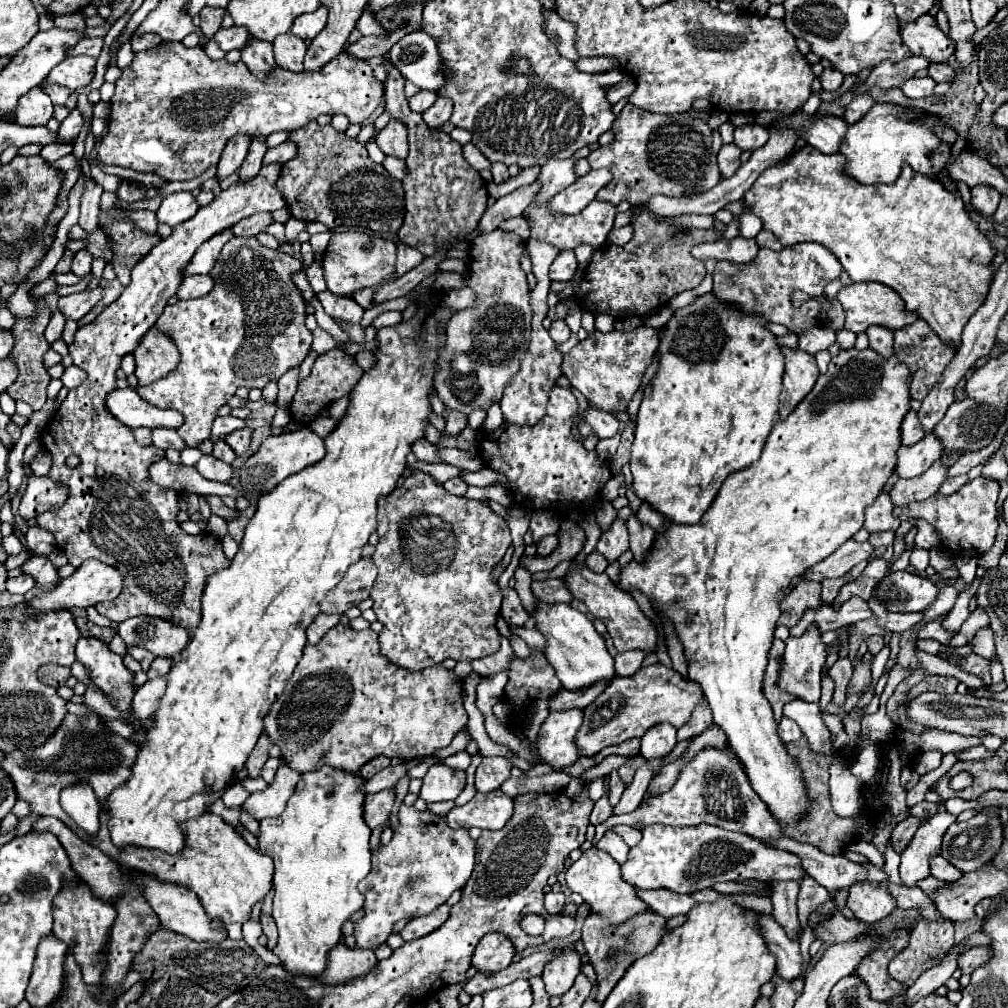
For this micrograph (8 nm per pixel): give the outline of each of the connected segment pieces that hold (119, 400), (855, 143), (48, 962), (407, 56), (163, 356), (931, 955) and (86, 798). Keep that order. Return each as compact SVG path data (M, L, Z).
M132 387L114 389L108 395L106 403L108 403L110 413L130 429L136 429L136 427L178 429L182 427L182 413L174 413L170 409L164 411L154 405L148 405Z
M876 103L862 121L848 127L846 137L840 145L840 153L846 157L844 173L858 183L874 185L874 183L894 183L904 165L910 165L914 171L936 177L938 171L944 169L946 159L950 157L950 149L944 141L940 141L934 133L936 125L946 125L944 119L930 115L922 123L916 121L902 121L898 113L904 109L900 105L890 103Z
M52 933L42 937L38 943L30 985L26 989L26 999L32 1007L46 1007L60 997L64 981L62 961L66 957L66 949L68 945L58 941L58 937L52 937Z
M408 33L392 47L388 57L392 65L420 89L438 91L440 85L446 83L446 75L442 73L442 55L438 53L434 37L428 33Z
M156 327L148 329L134 351L136 359L136 377L138 385L150 385L162 377L166 377L178 365L178 349L166 333Z
M918 921L910 933L910 945L888 965L890 977L910 987L920 977L920 969L930 969L936 959L954 947L954 925L950 921Z
M84 781L70 785L60 793L62 809L74 819L74 823L94 837L100 829L100 801L94 797L94 791Z

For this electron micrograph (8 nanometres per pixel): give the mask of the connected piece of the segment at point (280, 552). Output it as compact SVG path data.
M434 297L430 301L426 301L424 305L418 307L418 313L410 319L410 321L402 321L394 327L384 327L378 331L378 351L374 351L376 357L376 367L366 371L362 375L362 379L358 381L358 385L354 387L352 401L350 407L344 415L344 419L338 423L338 427L324 439L326 443L326 457L306 469L302 469L300 473L284 479L280 485L274 487L274 491L262 495L258 499L258 509L256 515L250 519L244 539L240 543L240 549L236 553L236 557L232 559L230 567L214 573L204 589L204 597L202 597L202 619L200 625L194 629L192 639L188 643L188 647L182 651L182 659L170 669L166 681L166 693L162 695L162 699L158 701L158 709L152 715L152 725L146 729L146 741L138 745L138 757L132 765L132 777L116 787L108 799L106 799L106 809L108 809L108 829L110 829L110 837L112 843L118 849L124 849L128 845L136 845L136 847L146 847L146 849L160 849L160 851L168 851L168 853L180 853L184 849L184 831L180 829L180 823L186 819L196 819L202 813L208 811L208 805L214 803L216 799L222 797L220 791L224 791L228 785L234 783L234 775L244 769L246 759L250 755L250 751L254 749L258 737L264 731L264 717L266 713L270 713L272 703L284 693L286 681L292 677L294 667L298 665L300 657L302 657L302 649L306 645L306 629L308 625L314 621L314 617L320 613L318 603L322 601L322 597L336 587L336 583L342 579L342 575L346 573L346 569L356 563L360 559L362 547L368 543L368 537L372 531L376 531L376 501L378 497L390 493L396 489L396 481L402 475L404 467L406 467L406 455L410 453L410 447L416 439L424 437L424 425L428 423L428 417L432 413L430 401L428 401L428 393L432 391L432 379L434 379L434 369L436 369L436 359L438 359L438 349L444 345L446 337L440 333L442 325L448 321L448 317L452 317L452 309L444 307L442 297Z

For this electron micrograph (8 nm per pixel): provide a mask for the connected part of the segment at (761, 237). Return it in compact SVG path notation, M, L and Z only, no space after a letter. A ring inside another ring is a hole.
M760 231L760 233L756 236L755 241L759 248L769 248L773 251L781 251L783 249L781 243L770 231Z

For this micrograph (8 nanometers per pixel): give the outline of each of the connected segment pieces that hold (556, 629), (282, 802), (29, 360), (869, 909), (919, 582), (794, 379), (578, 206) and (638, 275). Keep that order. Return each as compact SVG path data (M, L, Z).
M538 601L538 607L532 617L536 619L536 629L546 637L546 659L554 667L564 689L578 691L594 685L600 679L614 677L614 659L606 649L604 637L594 629L594 625L584 613L572 609L566 603L550 605Z
M282 761L282 765L276 771L274 781L264 791L252 793L246 799L244 807L256 819L278 817L284 811L284 807L286 807L290 795L294 793L298 781L300 781L300 773L294 773L294 769L290 769L286 765L286 761Z
M32 297L32 301L34 301L36 307L38 307L38 315L36 315L32 321L18 317L18 323L16 323L16 327L12 329L12 335L14 335L14 339L16 339L16 345L14 345L12 353L10 353L10 357L16 361L20 375L18 375L16 383L12 383L12 385L6 389L6 393L8 393L12 399L24 401L24 403L28 403L34 411L38 411L38 409L42 409L42 405L46 403L46 387L48 387L48 383L50 383L50 375L48 375L48 371L46 371L46 367L44 367L44 363L42 363L44 353L50 351L50 343L48 343L46 337L44 337L44 329L46 329L48 321L50 321L50 309L48 309L48 305L46 305L42 299L34 299L34 297Z
M860 881L850 887L846 905L852 909L854 917L864 923L882 921L896 907L894 897L890 897L890 891L884 885L868 881Z
M898 571L898 573L886 575L878 583L876 595L888 611L922 613L936 601L938 587L926 577L912 575L908 571Z
M782 347L786 369L780 393L780 417L786 417L814 387L818 379L818 367L810 353L802 349Z
M596 169L590 171L588 175L580 177L574 185L570 185L568 189L564 189L562 193L554 195L550 199L550 209L558 211L558 213L566 213L566 215L574 215L580 213L590 201L596 199L596 193L608 185L608 181L612 181L612 173L610 169Z
M640 213L632 219L634 237L618 247L604 245L594 251L588 271L578 285L574 299L582 307L582 311L590 311L592 315L608 313L614 319L646 315L654 309L664 307L674 295L694 289L706 277L704 261L698 261L690 255L690 249L698 243L718 241L722 231L710 229L676 229L666 223L662 217L654 217L650 213Z

